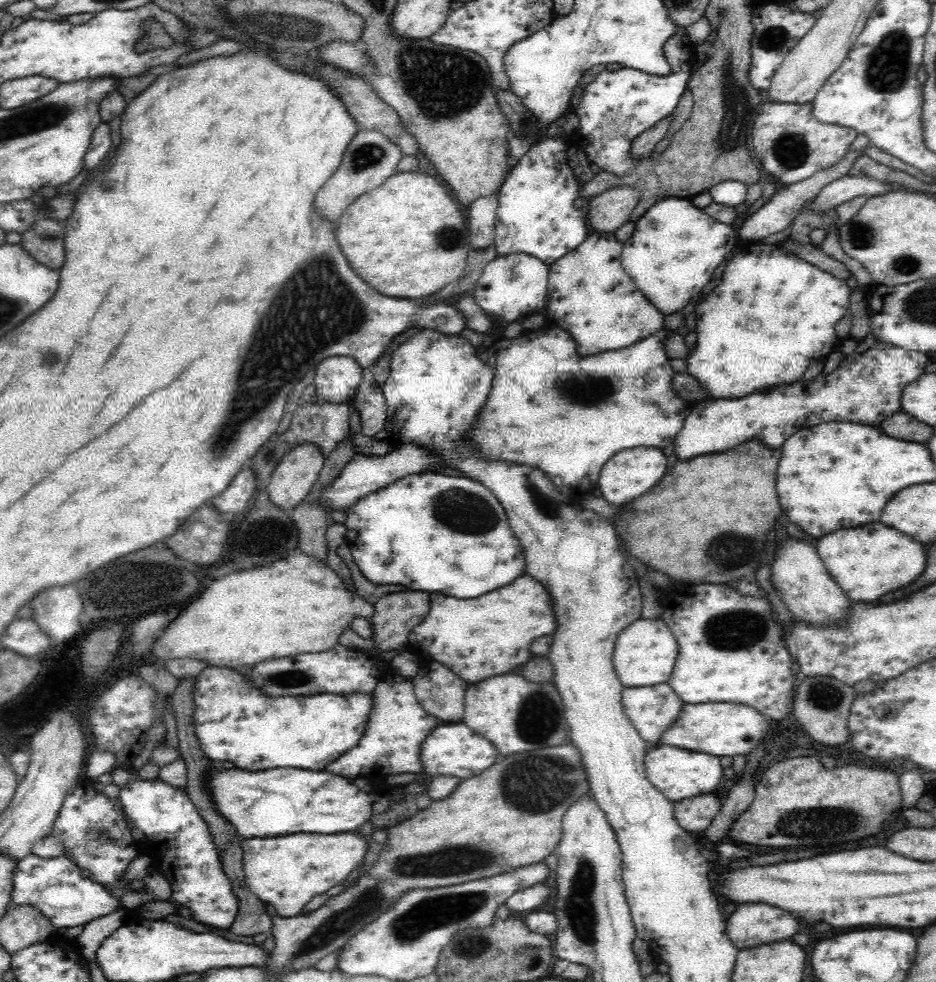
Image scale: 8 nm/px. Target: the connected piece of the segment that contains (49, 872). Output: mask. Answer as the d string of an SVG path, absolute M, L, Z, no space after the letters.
M34 854L22 858L14 870L14 894L10 906L30 904L36 906L42 916L46 916L56 932L64 932L72 926L84 926L94 918L106 916L110 912L120 910L120 894L108 894L104 886L92 882L88 874L84 874L74 862L70 862L64 854L60 858L38 858Z

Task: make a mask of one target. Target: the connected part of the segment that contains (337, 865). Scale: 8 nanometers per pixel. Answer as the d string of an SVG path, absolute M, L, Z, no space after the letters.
M290 834L276 838L242 840L246 884L264 904L276 908L280 918L296 918L302 908L328 888L342 884L366 854L366 838L358 834Z

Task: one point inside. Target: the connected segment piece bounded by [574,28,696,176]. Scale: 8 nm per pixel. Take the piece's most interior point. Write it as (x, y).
(616, 107)

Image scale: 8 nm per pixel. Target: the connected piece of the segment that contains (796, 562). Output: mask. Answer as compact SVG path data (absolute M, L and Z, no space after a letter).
M788 540L776 554L772 562L772 584L778 596L788 604L788 610L796 620L810 624L826 624L842 618L850 608L850 600L842 594L840 586L830 578L824 562L816 554L816 548L806 542Z

